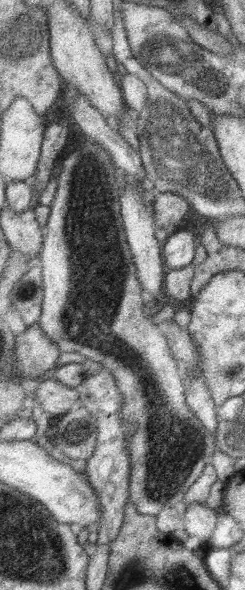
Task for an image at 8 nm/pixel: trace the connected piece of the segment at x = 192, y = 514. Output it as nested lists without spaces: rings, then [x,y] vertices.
[[[193,503],[185,511],[181,511],[181,517],[183,517],[183,525],[189,537],[197,537],[201,545],[207,545],[211,541],[211,535],[219,521],[217,511],[201,503]]]

